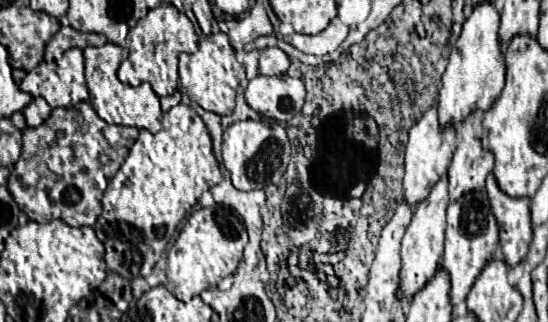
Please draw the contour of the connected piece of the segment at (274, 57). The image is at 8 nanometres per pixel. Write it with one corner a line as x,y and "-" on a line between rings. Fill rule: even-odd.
265,48
259,58
259,72
265,76
285,74
289,68
289,58
279,48

